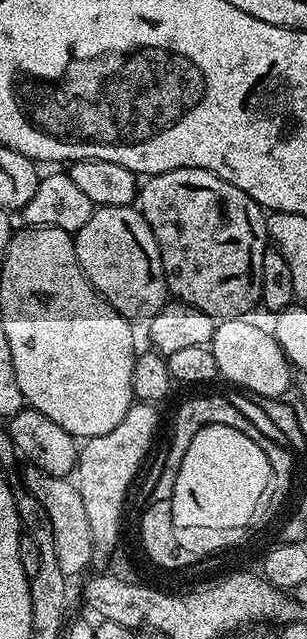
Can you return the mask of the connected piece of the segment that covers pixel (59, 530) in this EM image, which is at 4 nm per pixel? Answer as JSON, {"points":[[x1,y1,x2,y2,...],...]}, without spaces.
{"points":[[25,465,23,489,46,508,50,516,50,524,54,524,54,552,58,555,58,568,69,576,83,572,87,566,93,565,92,537,90,536,90,519,86,517,86,508,82,505,82,496,78,492,75,481,68,478,55,478,43,474,37,466]]}

